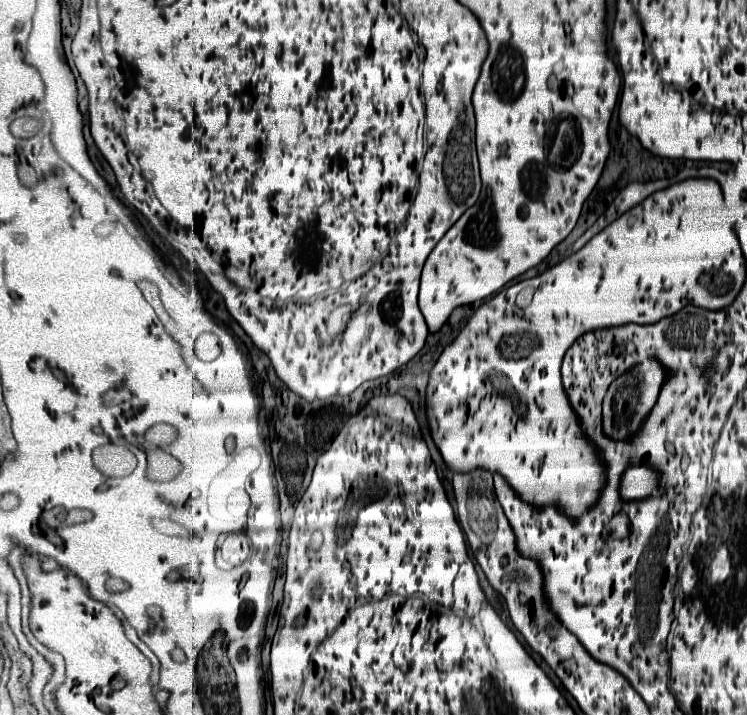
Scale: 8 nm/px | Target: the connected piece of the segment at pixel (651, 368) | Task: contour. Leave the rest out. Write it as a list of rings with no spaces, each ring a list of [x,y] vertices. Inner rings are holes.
[[[654,359],[644,363],[644,365],[638,365],[636,369],[626,371],[622,377],[614,379],[614,383],[610,385],[610,389],[604,397],[604,409],[602,409],[604,433],[608,437],[614,437],[614,439],[630,437],[640,427],[640,423],[648,415],[648,411],[654,407],[664,379],[666,379],[664,367]]]

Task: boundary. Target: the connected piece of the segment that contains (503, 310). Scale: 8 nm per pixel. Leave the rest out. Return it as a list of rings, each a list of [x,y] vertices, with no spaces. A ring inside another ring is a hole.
[[[618,217],[606,229],[602,229],[596,237],[592,237],[578,253],[572,253],[570,257],[566,257],[564,261],[560,261],[558,265],[550,267],[548,271],[540,273],[534,279],[514,283],[514,285],[502,289],[500,293],[492,295],[486,303],[482,303],[474,311],[474,315],[468,319],[468,323],[458,333],[458,337],[442,351],[442,355],[438,357],[436,365],[430,371],[430,381],[426,387],[426,415],[428,415],[428,425],[432,431],[432,441],[438,447],[448,469],[452,469],[456,473],[470,473],[472,469],[486,469],[490,473],[500,473],[506,479],[506,483],[518,493],[518,497],[522,501],[528,501],[536,507],[546,507],[546,505],[554,505],[556,509],[560,507],[562,513],[566,513],[572,519],[580,517],[580,513],[588,513],[588,509],[592,509],[596,505],[596,501],[600,499],[600,491],[606,485],[604,463],[598,459],[600,451],[594,449],[594,445],[592,445],[592,441],[588,441],[588,437],[584,437],[584,427],[580,425],[580,417],[576,417],[576,413],[572,413],[572,405],[568,405],[568,395],[564,393],[562,377],[560,377],[562,357],[568,351],[568,347],[586,331],[594,331],[600,327],[618,327],[624,323],[640,323],[640,325],[656,323],[656,321],[680,311],[680,305],[676,305],[676,301],[672,301],[672,293],[664,293],[664,289],[660,289],[660,293],[656,293],[656,297],[652,297],[652,293],[644,293],[644,289],[636,289],[636,285],[640,285],[640,281],[632,281],[632,277],[628,277],[628,269],[624,269],[624,265],[628,265],[628,261],[608,261],[608,237],[624,237],[624,233],[620,233],[620,229],[648,229],[648,221],[620,221],[620,217]],[[528,285],[534,287],[534,299],[526,309],[520,311],[516,305],[516,295],[520,293],[520,289],[524,289]]]

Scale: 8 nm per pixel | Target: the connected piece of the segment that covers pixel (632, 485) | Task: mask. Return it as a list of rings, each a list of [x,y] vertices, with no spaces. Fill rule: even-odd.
[[[630,467],[624,473],[624,479],[620,483],[620,495],[622,499],[644,499],[652,495],[658,487],[658,475],[652,469],[646,467]]]

